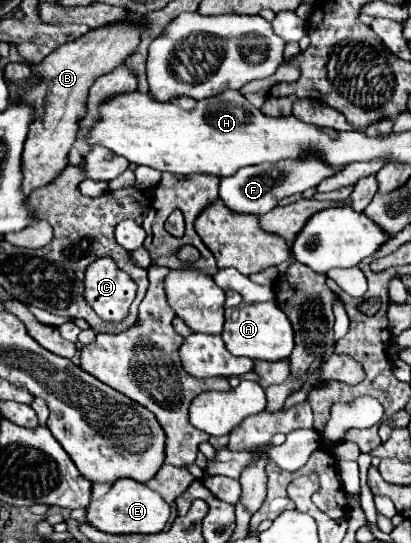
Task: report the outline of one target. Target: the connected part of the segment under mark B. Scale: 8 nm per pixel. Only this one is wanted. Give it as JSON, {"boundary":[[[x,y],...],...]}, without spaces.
{"boundary":[[[118,20],[112,24],[104,24],[100,28],[88,30],[78,40],[64,44],[54,54],[46,56],[38,66],[32,66],[34,74],[40,76],[38,84],[32,84],[28,92],[22,94],[22,100],[36,106],[34,124],[30,124],[30,132],[22,152],[22,194],[32,194],[38,188],[52,184],[60,172],[66,168],[68,150],[74,144],[78,120],[84,116],[86,92],[90,84],[102,74],[112,72],[118,64],[122,64],[140,44],[146,24],[142,20]]]}

